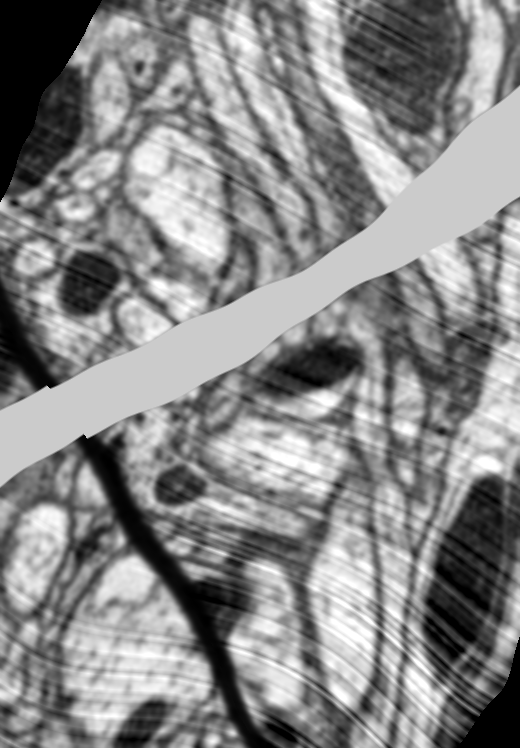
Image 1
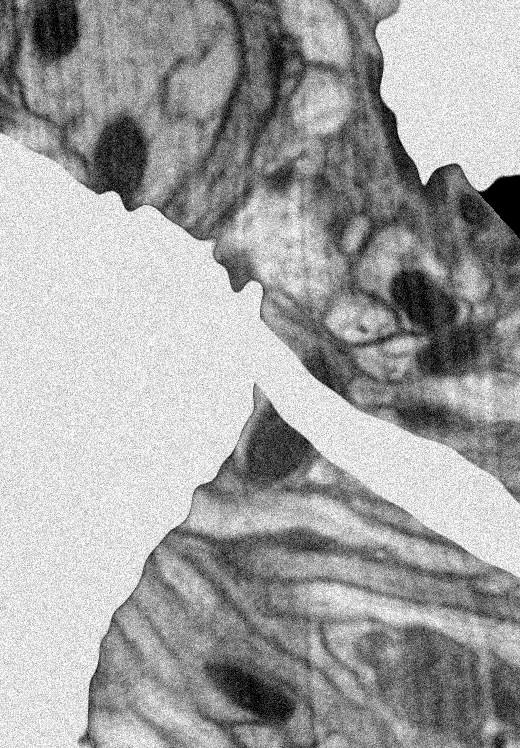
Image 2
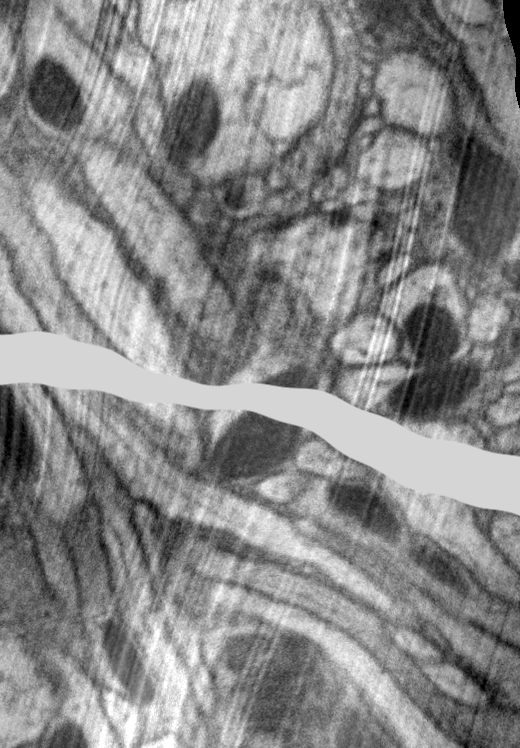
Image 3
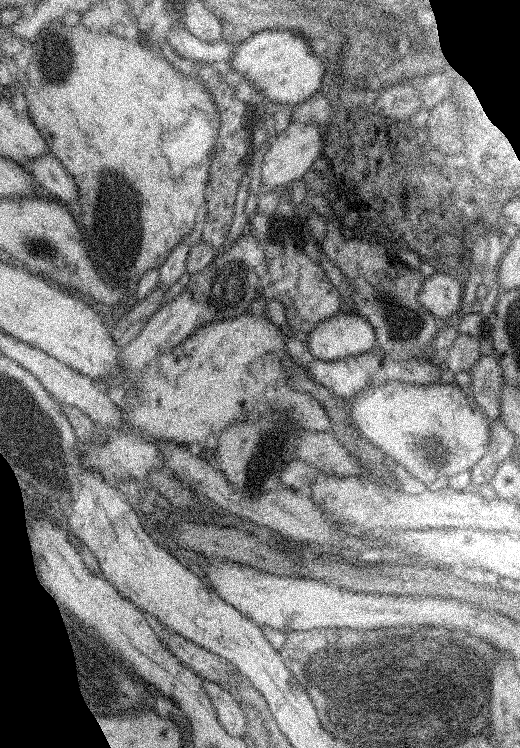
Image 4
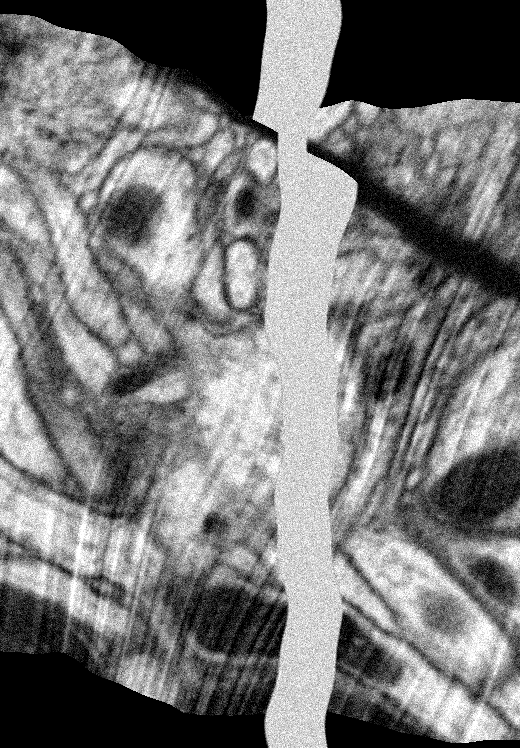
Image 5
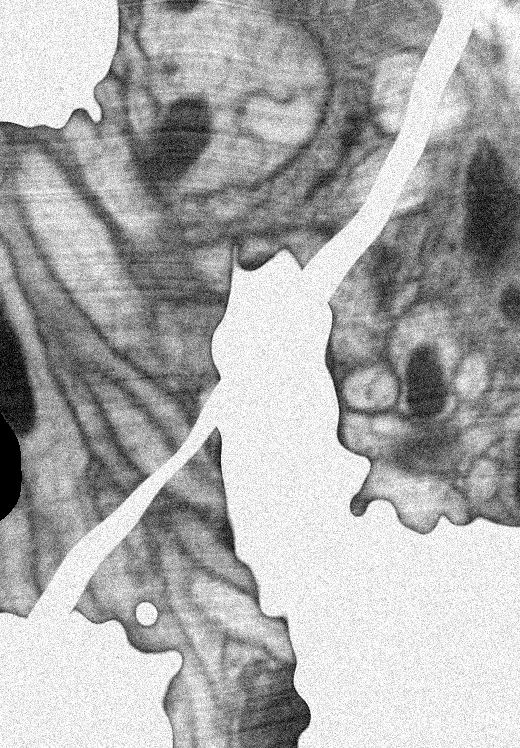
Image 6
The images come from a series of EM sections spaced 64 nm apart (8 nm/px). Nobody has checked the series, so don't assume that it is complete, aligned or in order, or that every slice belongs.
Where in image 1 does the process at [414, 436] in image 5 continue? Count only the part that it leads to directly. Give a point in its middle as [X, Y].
[179, 544]

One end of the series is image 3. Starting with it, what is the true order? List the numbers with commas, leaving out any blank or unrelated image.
3, 2, 6, 1, 4, 5

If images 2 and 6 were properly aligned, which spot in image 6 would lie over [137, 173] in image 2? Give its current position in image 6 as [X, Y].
[197, 148]

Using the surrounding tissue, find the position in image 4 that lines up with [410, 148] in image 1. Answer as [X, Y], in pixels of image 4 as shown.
[306, 639]

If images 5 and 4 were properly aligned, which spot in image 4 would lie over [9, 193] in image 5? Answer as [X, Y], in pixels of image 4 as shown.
[500, 549]

